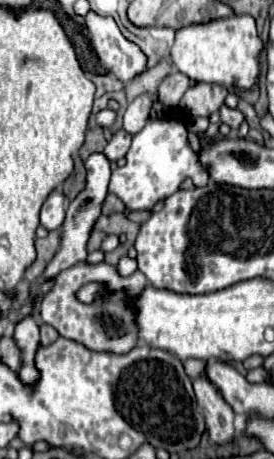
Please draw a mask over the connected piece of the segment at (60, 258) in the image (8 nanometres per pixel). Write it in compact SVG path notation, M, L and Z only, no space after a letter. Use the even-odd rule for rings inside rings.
M93 152L87 160L85 160L85 168L87 168L87 186L85 190L69 204L69 210L67 210L67 216L65 216L65 222L61 226L61 248L59 252L55 254L55 258L49 262L47 268L55 270L53 278L65 270L65 268L71 268L73 264L81 262L87 258L87 240L89 240L89 232L95 224L95 220L101 216L101 204L107 196L107 184L109 184L109 176L111 176L111 166L109 166L109 158L103 154L103 152Z

